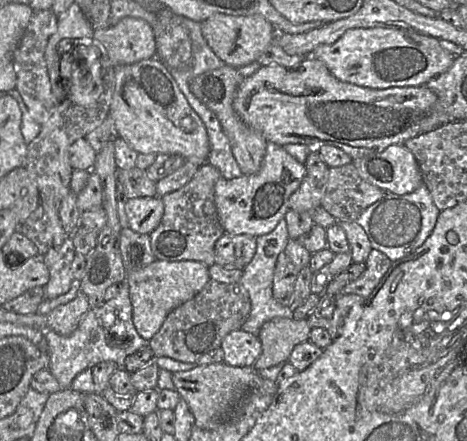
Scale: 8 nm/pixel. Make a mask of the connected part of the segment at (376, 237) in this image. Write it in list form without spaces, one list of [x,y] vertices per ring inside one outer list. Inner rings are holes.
[[[423,183],[411,193],[388,193],[366,208],[356,222],[366,231],[373,249],[381,251],[391,261],[397,261],[425,242],[435,227],[439,213],[429,189]]]

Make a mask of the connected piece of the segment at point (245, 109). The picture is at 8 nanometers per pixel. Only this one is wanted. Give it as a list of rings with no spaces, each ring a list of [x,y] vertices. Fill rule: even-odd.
[[[306,57],[298,65],[293,67],[262,66],[254,74],[245,77],[236,91],[233,101],[233,108],[238,117],[247,126],[259,132],[267,140],[267,143],[275,143],[280,146],[284,146],[287,144],[335,146],[343,150],[345,153],[350,155],[353,160],[355,160],[375,150],[380,150],[387,146],[404,144],[407,140],[411,138],[432,131],[446,124],[447,122],[445,116],[439,116],[432,111],[432,107],[436,101],[436,94],[426,86],[407,86],[391,87],[386,89],[374,89],[340,81],[331,74],[331,72],[322,61],[314,57]]]

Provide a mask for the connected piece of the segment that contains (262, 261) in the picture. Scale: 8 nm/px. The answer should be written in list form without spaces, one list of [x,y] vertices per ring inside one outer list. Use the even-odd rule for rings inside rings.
[[[281,220],[275,229],[267,234],[256,237],[257,251],[251,262],[243,268],[243,275],[239,281],[248,292],[251,301],[251,312],[241,330],[258,335],[262,325],[274,318],[293,318],[293,311],[280,304],[273,297],[273,276],[278,255],[283,252],[290,240],[285,220]]]

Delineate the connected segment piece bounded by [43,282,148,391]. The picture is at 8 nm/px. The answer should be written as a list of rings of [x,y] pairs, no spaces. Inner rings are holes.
[[[126,282],[117,285],[118,292],[110,300],[92,306],[69,336],[47,330],[43,334],[49,356],[48,370],[57,379],[61,391],[69,389],[74,378],[103,361],[113,361],[122,367],[126,357],[148,346],[132,322],[132,304]]]

